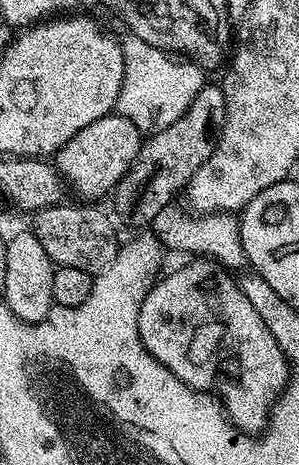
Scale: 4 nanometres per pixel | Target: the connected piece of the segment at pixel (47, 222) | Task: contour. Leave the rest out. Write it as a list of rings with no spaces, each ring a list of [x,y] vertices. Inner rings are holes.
[[[56,205],[41,208],[34,212],[35,227],[33,233],[37,241],[41,241],[41,249],[49,253],[51,262],[61,267],[85,269],[98,273],[108,267],[119,256],[121,239],[115,236],[115,227],[111,219],[95,205],[79,205],[83,207],[63,207]]]

